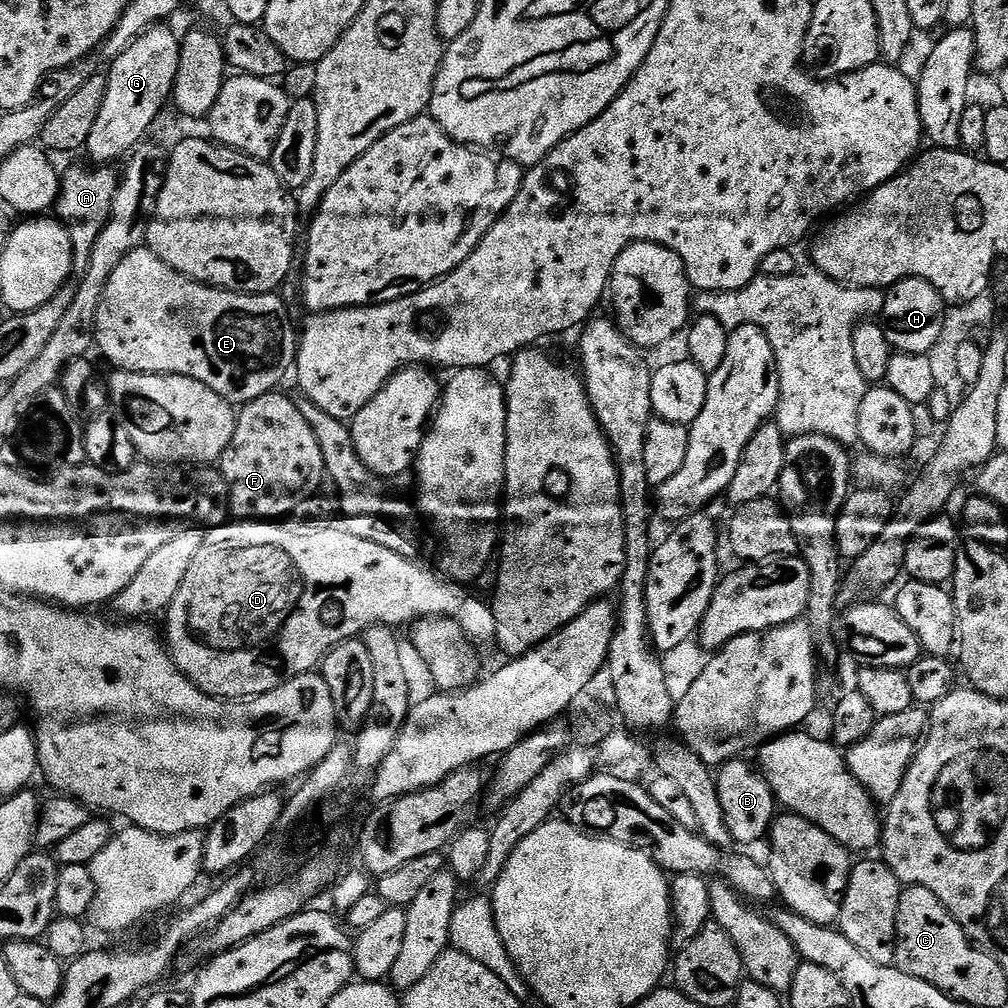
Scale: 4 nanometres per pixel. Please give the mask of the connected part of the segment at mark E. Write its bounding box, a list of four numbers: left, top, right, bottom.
[95,246,298,406]

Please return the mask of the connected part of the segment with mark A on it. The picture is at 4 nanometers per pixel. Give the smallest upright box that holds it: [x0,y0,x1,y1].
[54,167,118,274]

